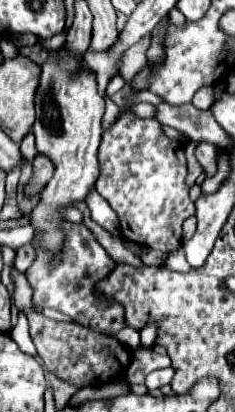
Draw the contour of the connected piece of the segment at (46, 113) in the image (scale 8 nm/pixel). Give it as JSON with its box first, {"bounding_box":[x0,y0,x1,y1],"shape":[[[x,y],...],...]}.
{"bounding_box":[31,48,105,250],"shape":[[[67,48],[49,52],[41,64],[41,78],[35,94],[35,144],[37,152],[47,154],[55,164],[55,174],[47,182],[39,206],[31,212],[35,232],[41,232],[41,244],[49,250],[59,250],[63,244],[61,218],[57,206],[69,206],[75,200],[83,200],[89,188],[99,176],[97,148],[101,142],[101,118],[105,112],[105,100],[97,92],[97,78],[89,72],[83,54],[73,54]]]}

